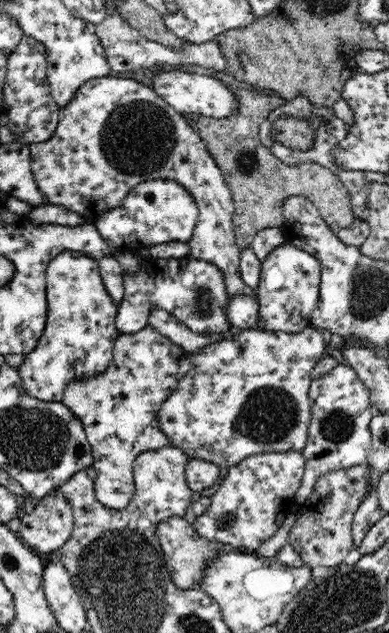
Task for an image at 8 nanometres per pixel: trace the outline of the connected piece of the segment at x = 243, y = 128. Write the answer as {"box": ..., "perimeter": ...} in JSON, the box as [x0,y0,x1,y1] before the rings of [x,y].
{"box":[193,84,355,249],"perimeter":[[[231,84],[231,88],[238,101],[235,115],[229,119],[199,116],[193,128],[207,145],[208,152],[224,174],[225,183],[231,190],[236,209],[232,219],[236,244],[241,249],[249,248],[257,232],[265,228],[281,228],[283,201],[293,195],[309,198],[336,234],[343,227],[349,227],[355,215],[351,210],[347,188],[337,175],[315,162],[287,165],[261,143],[260,125],[270,112],[285,103],[285,98],[279,95],[259,96],[253,90],[234,88],[234,84]]]}

